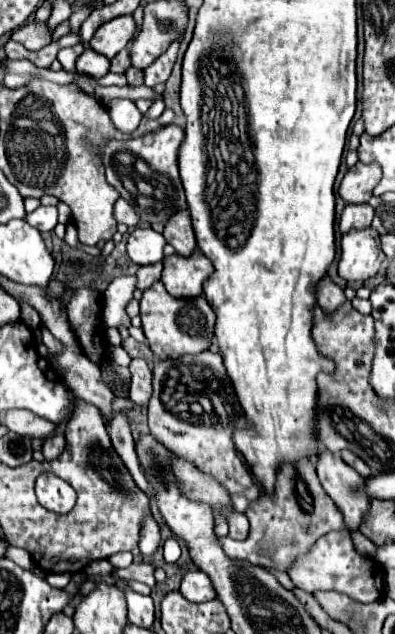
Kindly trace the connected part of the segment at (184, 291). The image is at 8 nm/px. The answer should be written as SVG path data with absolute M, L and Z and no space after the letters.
M195 250L189 258L171 254L163 258L163 274L161 282L165 284L167 292L177 298L195 298L203 292L203 280L213 272L209 258Z

